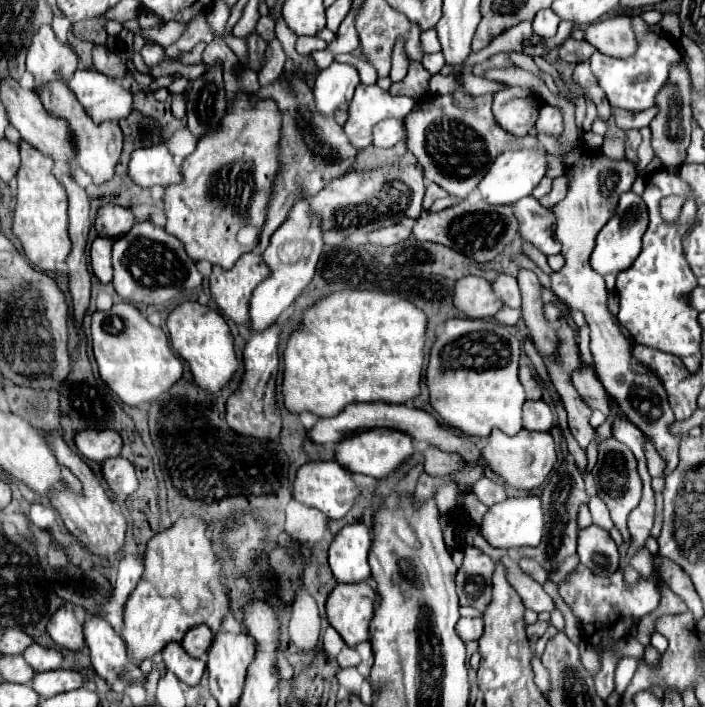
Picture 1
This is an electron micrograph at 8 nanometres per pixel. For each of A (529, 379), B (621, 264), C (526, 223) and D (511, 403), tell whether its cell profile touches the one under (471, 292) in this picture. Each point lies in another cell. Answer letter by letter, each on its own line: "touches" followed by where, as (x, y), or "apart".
A: apart
B: apart
C: apart
D: touches (476, 318)

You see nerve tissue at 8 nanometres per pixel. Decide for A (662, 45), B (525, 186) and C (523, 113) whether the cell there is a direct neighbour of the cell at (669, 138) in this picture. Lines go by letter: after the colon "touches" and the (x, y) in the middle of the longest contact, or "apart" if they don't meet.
A: touches (666, 81)
B: apart
C: apart

